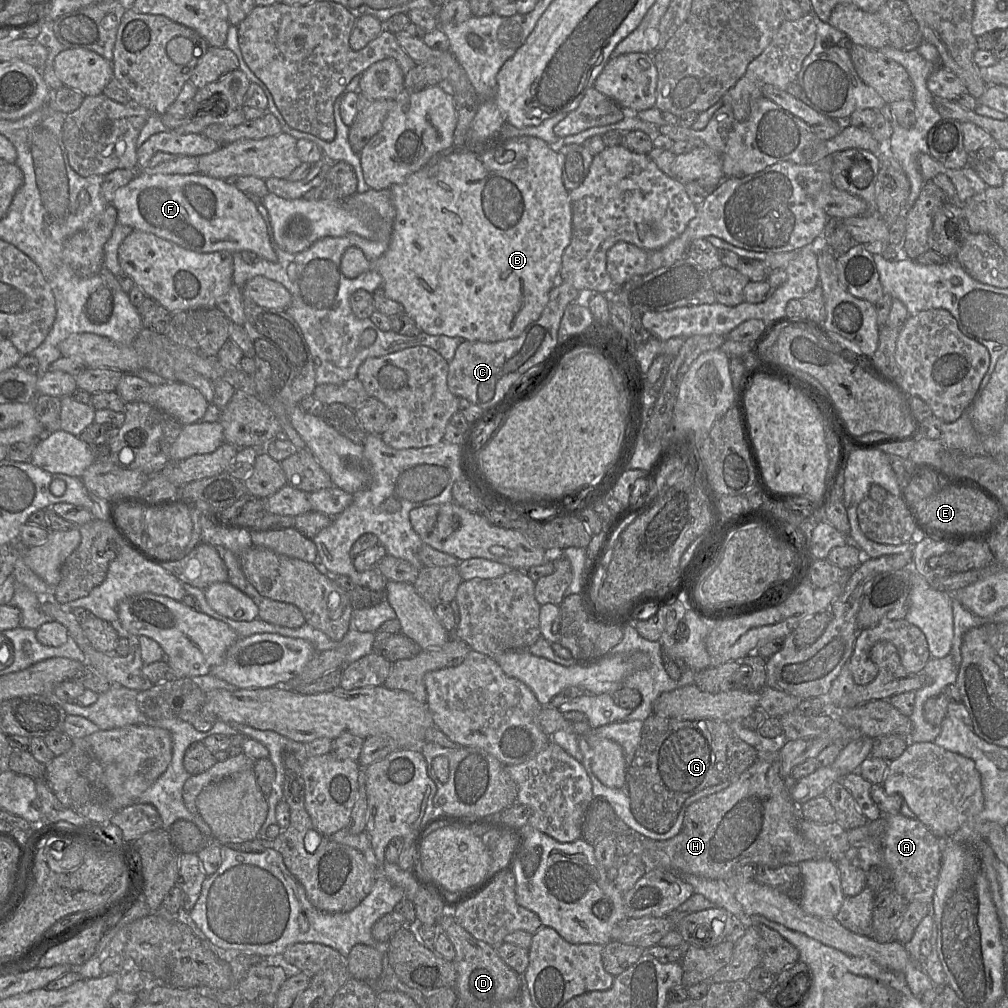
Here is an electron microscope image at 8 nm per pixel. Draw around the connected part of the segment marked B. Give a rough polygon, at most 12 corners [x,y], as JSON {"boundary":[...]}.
{"boundary":[[462,143],[390,188],[378,272],[421,332],[518,337],[559,280],[558,148]]}

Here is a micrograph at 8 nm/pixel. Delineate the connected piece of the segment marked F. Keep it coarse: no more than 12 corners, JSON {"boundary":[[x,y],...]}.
{"boundary":[[137,173],[117,223],[198,253],[276,262],[270,223],[224,179]]}

